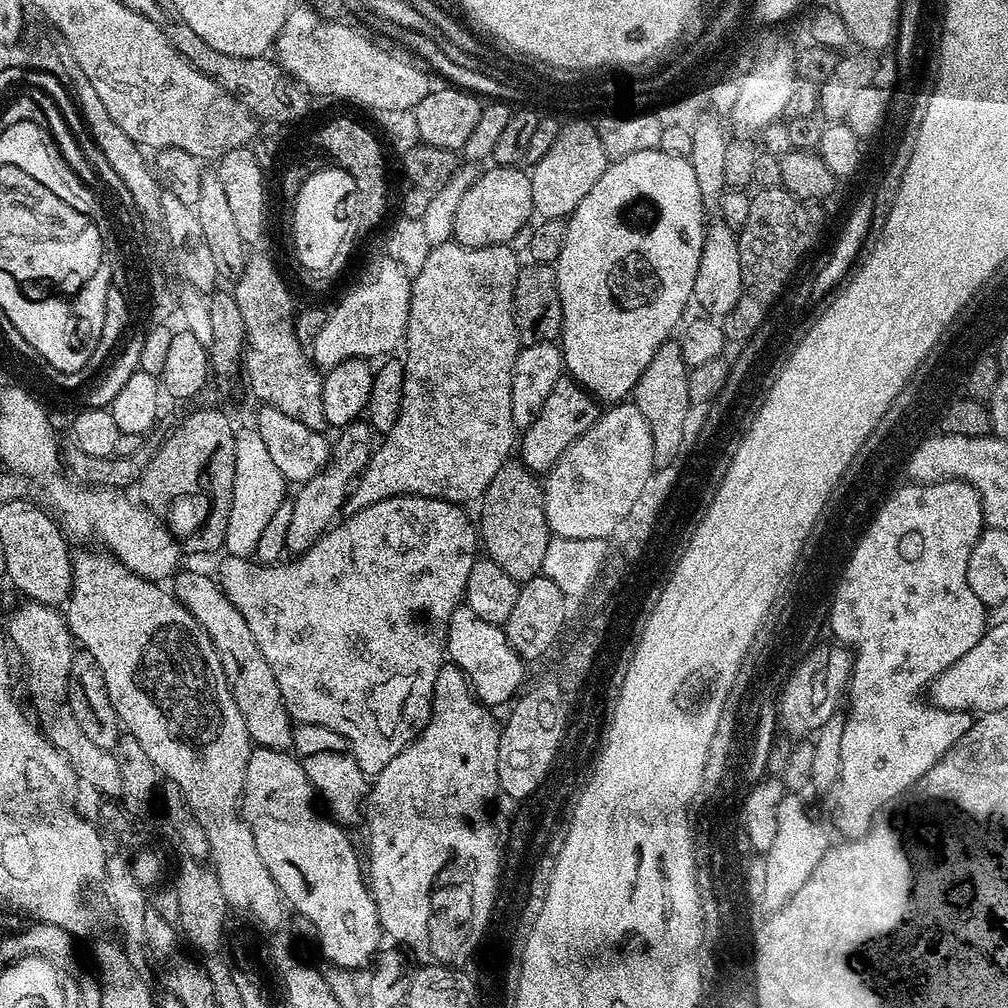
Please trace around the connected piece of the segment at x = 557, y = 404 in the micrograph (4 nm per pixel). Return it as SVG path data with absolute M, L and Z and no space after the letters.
M568 374L561 375L532 425L523 429L518 440L519 459L530 471L537 474L547 473L558 463L561 454L600 419L602 412L596 407L596 397L580 381Z

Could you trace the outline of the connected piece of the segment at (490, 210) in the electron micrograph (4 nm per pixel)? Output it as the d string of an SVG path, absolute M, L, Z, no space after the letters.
M492 166L492 169L481 171L479 178L462 194L462 202L458 202L454 214L454 230L452 240L462 246L494 246L495 244L509 245L518 230L529 223L528 215L533 215L532 182L527 171L519 172L516 166Z

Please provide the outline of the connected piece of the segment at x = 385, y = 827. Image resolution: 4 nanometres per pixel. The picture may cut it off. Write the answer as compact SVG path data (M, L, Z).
M445 666L440 669L438 679L436 679L436 689L432 695L432 716L428 723L424 725L420 735L409 743L407 748L403 748L398 755L390 758L390 762L379 774L374 777L370 784L370 791L366 797L367 812L366 824L368 820L368 856L366 852L366 872L370 877L370 891L372 897L376 899L376 909L380 915L380 927L385 933L388 932L396 940L401 940L404 944L412 947L412 952L417 957L424 958L424 904L430 903L430 898L434 891L434 885L438 877L445 871L448 860L453 857L476 856L476 864L496 864L496 836L492 836L492 830L496 826L493 818L488 817L488 803L495 796L501 795L500 779L498 778L498 746L500 745L501 725L496 724L496 720L491 716L489 705L480 703L476 699L476 693L471 684L468 683L467 676L455 666Z

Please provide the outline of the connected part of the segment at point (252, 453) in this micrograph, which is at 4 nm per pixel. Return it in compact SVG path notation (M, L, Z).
M259 432L239 433L236 441L236 477L234 478L234 502L230 510L230 526L226 530L224 548L227 555L251 557L258 546L258 538L266 530L266 522L274 518L278 506L285 503L284 475L274 466L274 458L270 458L270 450L266 450L266 442L262 442Z

